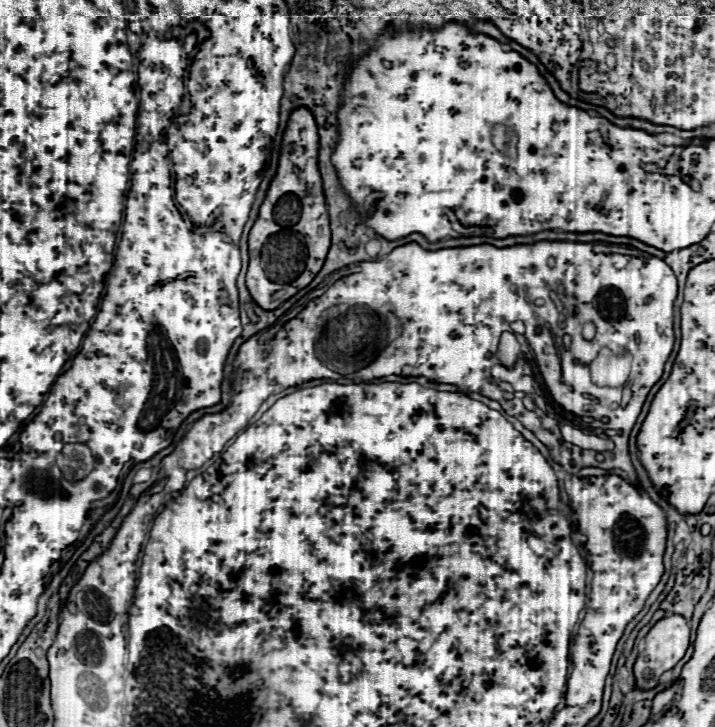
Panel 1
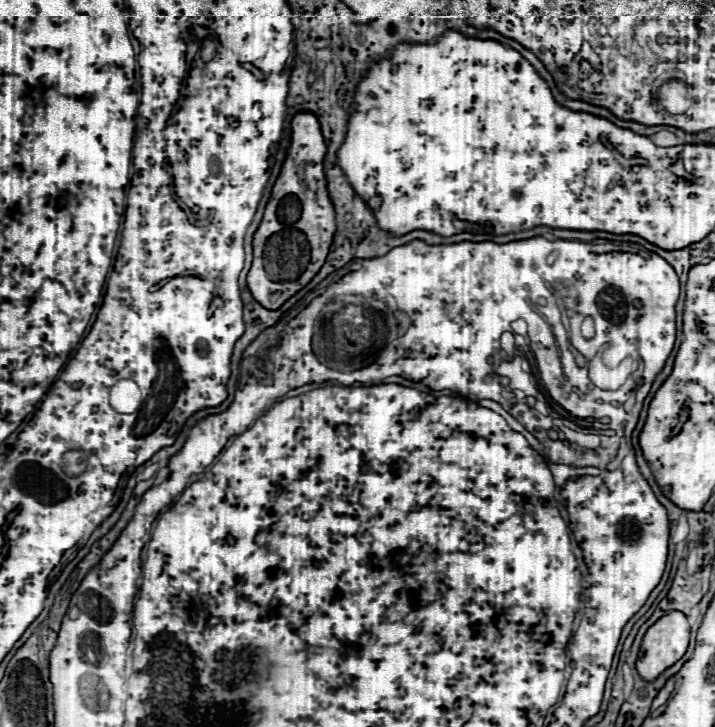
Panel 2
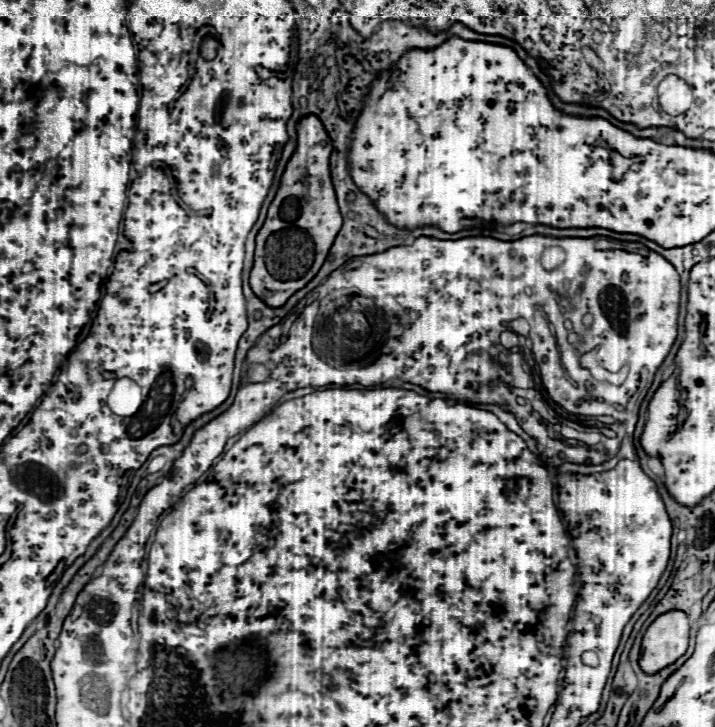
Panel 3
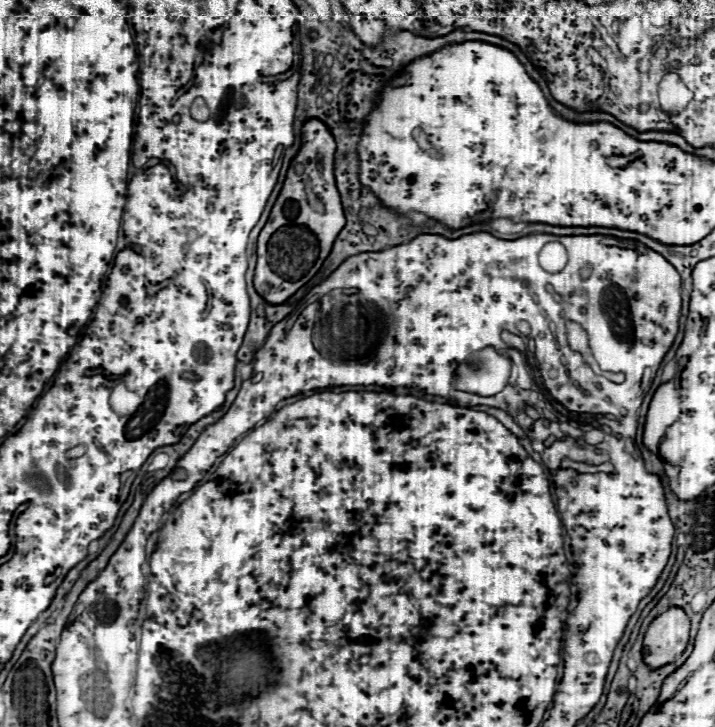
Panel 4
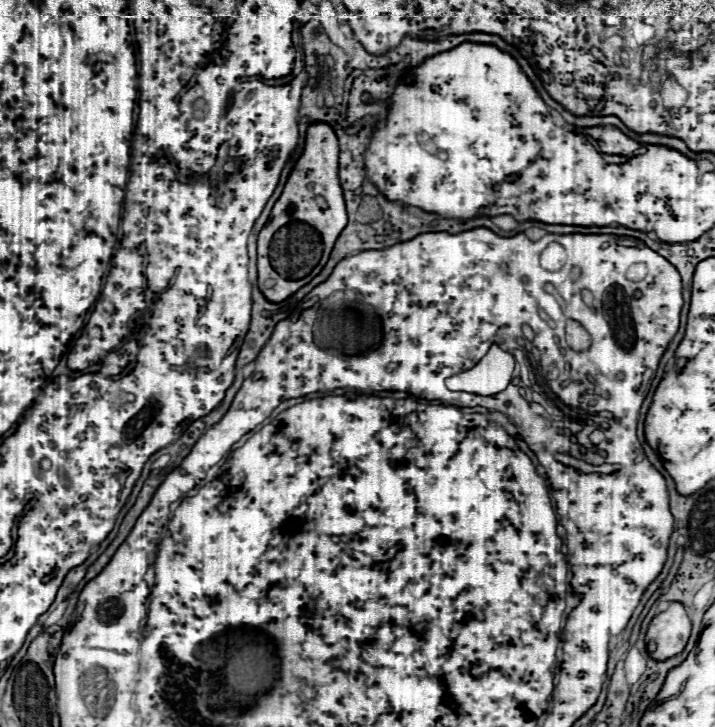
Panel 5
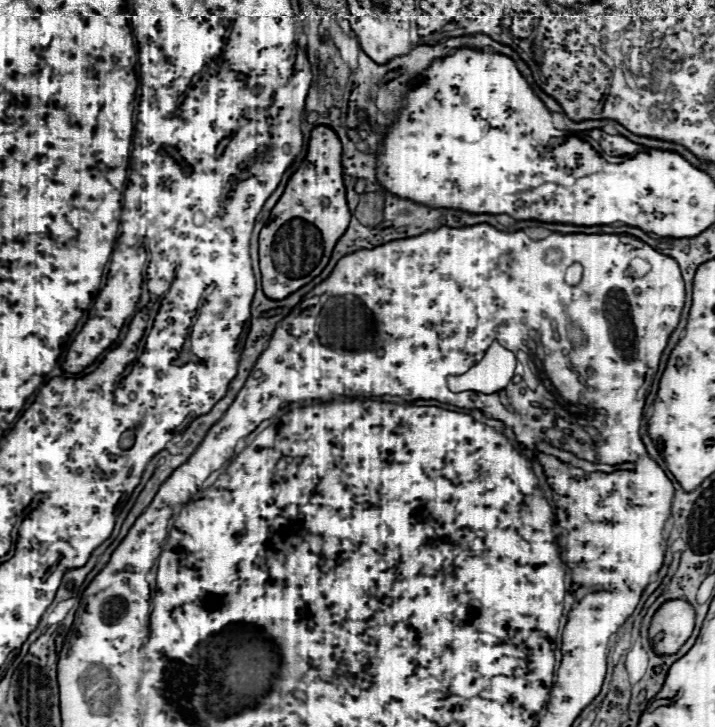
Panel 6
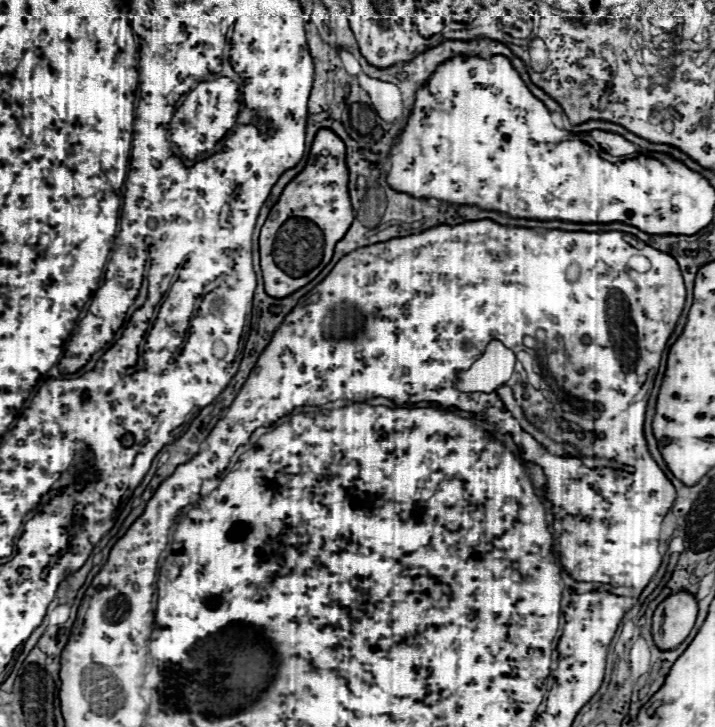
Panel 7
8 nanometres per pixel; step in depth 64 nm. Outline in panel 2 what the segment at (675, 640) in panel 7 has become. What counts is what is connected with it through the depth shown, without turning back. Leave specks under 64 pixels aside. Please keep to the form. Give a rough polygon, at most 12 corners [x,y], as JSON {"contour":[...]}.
{"contour":[[682,612],[650,626],[636,662],[652,682],[688,648]]}

